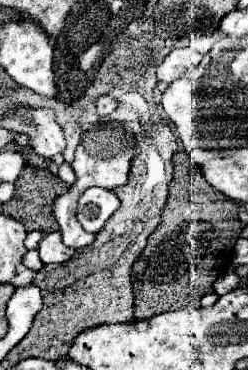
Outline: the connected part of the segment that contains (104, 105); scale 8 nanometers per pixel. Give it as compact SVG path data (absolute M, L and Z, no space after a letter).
M102 96L96 100L96 110L98 110L98 116L108 116L110 112L116 110L116 100L112 96Z

